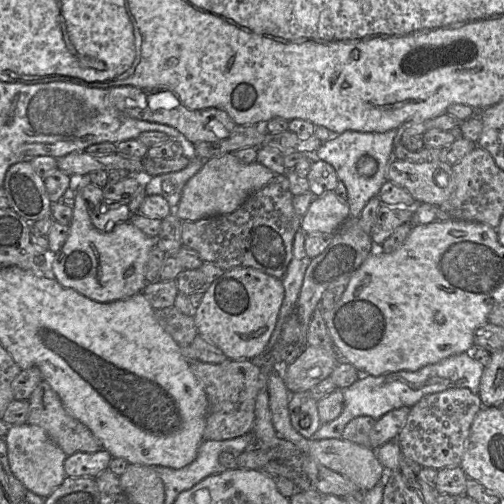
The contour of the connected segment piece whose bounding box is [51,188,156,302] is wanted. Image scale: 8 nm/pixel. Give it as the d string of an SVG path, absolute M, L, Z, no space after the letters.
M76 188L73 218L68 238L51 261L54 278L64 287L72 288L97 302L115 302L143 293L148 283L146 266L156 238L151 238L131 222L118 223L111 232L97 230L90 219L87 202Z

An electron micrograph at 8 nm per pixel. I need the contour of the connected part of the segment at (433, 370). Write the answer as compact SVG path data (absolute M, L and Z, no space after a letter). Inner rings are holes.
M464 352L449 356L441 361L429 364L417 371L397 371L380 376L363 374L352 385L343 391L344 407L341 414L328 423L322 423L311 439L338 439L342 438L345 426L358 416L370 416L375 420L380 419L389 411L401 408L412 408L423 397L451 388L468 388L473 394L478 395L480 380L484 366L479 364L471 352Z

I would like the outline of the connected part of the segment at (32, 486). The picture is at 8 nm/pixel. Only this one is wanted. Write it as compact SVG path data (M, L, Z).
M29 423L12 425L5 441L10 468L28 491L46 498L61 485L66 477L64 462L67 455L43 428Z

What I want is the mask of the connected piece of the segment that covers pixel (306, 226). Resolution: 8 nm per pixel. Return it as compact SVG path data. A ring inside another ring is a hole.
M329 191L314 198L301 219L301 228L306 234L333 234L349 217L348 202Z

